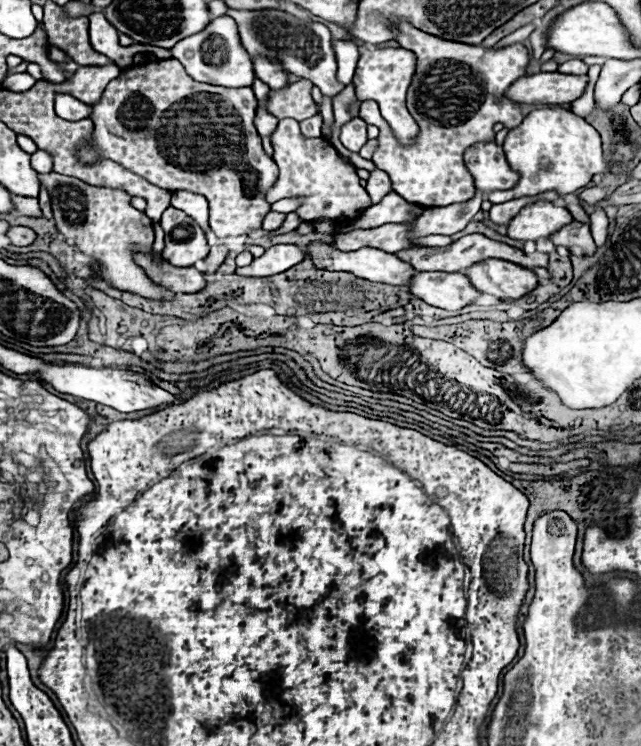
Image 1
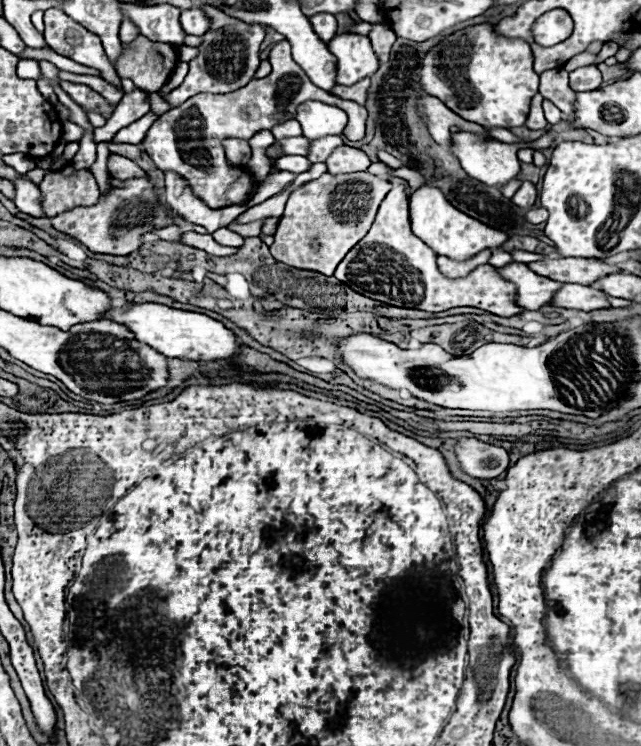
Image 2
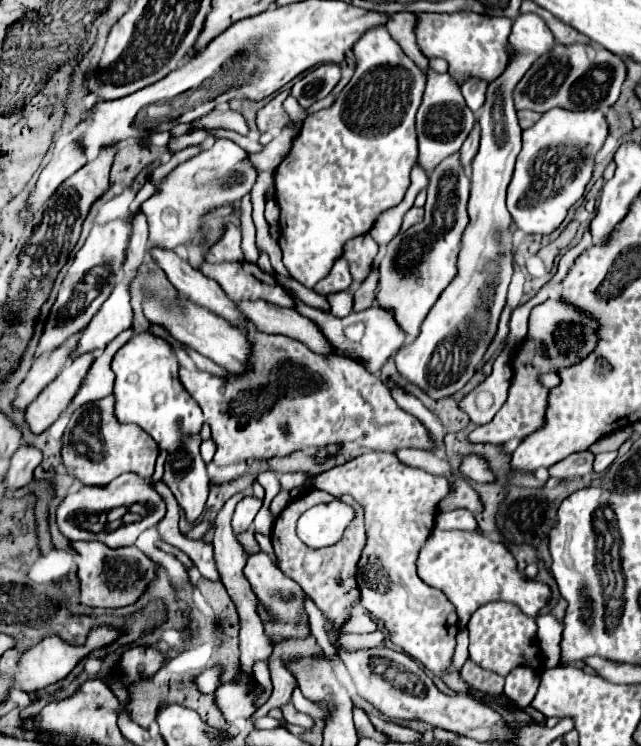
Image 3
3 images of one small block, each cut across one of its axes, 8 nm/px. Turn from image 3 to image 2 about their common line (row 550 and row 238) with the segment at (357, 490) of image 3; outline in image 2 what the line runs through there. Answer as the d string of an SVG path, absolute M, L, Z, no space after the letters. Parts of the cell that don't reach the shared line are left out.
M394 186L380 204L370 232L342 258L334 276L372 300L398 308L416 308L424 312L444 312L450 308L480 308L490 314L508 318L524 312L514 304L518 290L498 276L490 264L482 264L462 280L448 280L436 268L436 252L428 248L410 230L410 210L406 186Z

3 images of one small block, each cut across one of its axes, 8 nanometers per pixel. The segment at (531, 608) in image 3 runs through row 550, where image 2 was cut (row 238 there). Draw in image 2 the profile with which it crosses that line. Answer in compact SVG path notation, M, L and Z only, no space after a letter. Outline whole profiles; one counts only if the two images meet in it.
M422 186L410 196L410 216L412 216L412 230L414 234L434 248L438 256L448 256L450 260L464 262L474 258L478 252L490 248L496 250L500 248L510 236L504 232L498 232L494 228L486 228L486 224L478 224L478 220L466 216L464 212L458 212L438 188Z

